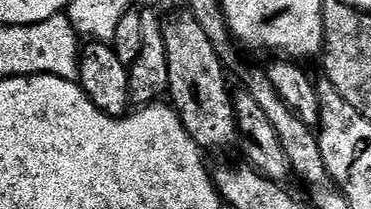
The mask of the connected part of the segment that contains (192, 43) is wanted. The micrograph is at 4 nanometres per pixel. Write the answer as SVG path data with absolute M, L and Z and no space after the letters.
M189 16L163 26L165 52L169 56L167 94L170 105L183 121L189 136L204 151L223 150L236 141L239 129L235 119L233 90L227 87L228 71L213 52L213 44L205 36L201 24Z

